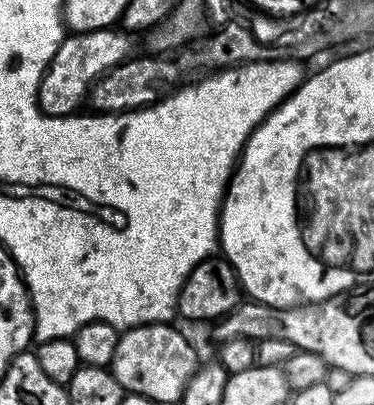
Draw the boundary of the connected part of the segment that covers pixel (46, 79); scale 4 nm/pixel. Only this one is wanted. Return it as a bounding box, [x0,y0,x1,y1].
[38,29,127,116]

